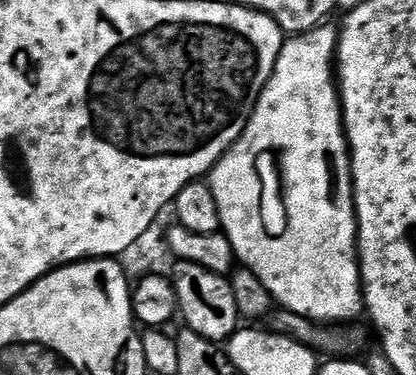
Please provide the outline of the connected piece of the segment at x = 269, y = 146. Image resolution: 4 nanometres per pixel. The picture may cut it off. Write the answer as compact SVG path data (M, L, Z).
M319 25L311 31L287 38L282 45L282 52L274 66L272 77L266 88L260 93L254 111L250 114L244 133L219 159L213 171L209 172L208 182L216 197L216 205L220 209L220 221L226 240L232 245L235 256L241 266L246 267L268 289L271 300L275 304L290 310L292 313L306 315L315 321L342 321L338 319L354 319L364 311L362 293L362 272L358 261L358 225L354 209L354 184L350 178L350 148L346 141L346 132L342 122L342 104L340 91L336 86L336 52L338 50L337 26Z

